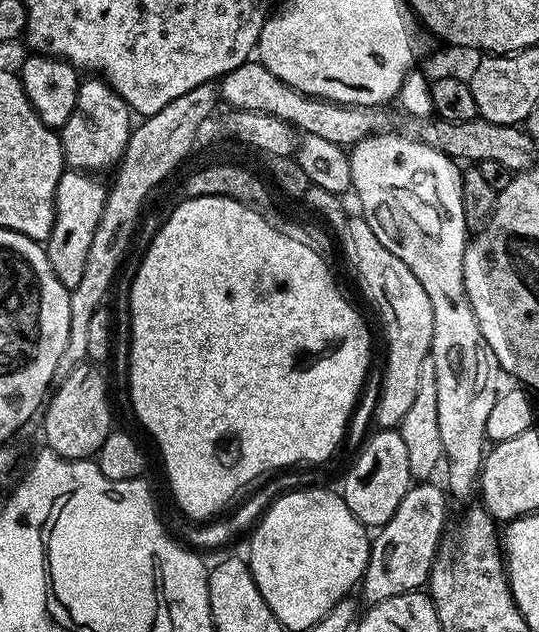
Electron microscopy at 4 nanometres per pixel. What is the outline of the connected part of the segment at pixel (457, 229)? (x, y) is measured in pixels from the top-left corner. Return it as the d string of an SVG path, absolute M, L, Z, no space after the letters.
M387 131L373 133L356 143L350 150L352 167L353 196L358 196L360 215L372 227L372 232L400 263L404 263L420 279L420 287L432 299L432 347L429 364L436 371L436 412L440 414L440 443L445 457L445 488L449 496L458 501L466 501L476 491L482 472L482 459L488 452L486 424L500 392L498 377L500 370L480 323L472 311L472 303L464 291L464 251L468 240L468 228L461 199L463 170L454 158L428 147L417 136L405 137L402 133Z

